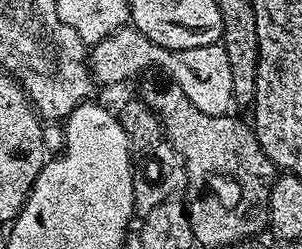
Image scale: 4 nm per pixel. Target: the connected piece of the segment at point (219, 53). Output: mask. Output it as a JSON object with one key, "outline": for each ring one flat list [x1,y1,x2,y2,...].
{"outline":[[127,24,121,30,93,43,88,54,88,65,99,87,118,86,155,66,158,70,167,70,170,73,169,81,181,88,192,104,208,112,208,116,230,114,236,106,232,92,232,64,228,64,226,47,222,44,169,50,156,44,144,32,134,29,133,25]]}

